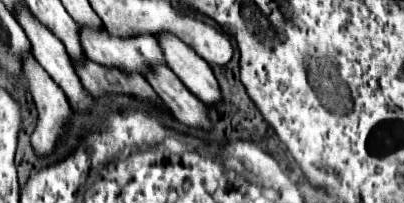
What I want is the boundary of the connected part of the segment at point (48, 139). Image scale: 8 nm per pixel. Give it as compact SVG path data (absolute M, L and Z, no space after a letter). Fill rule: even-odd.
M25 52L23 58L21 58L21 66L23 66L23 78L27 82L27 88L29 88L31 96L33 96L35 106L37 106L37 112L39 112L39 122L37 122L37 128L35 128L35 132L31 136L31 144L33 144L33 148L35 148L35 152L39 156L47 156L53 150L53 144L55 144L55 140L59 138L59 134L63 130L63 124L71 116L71 106L67 102L65 92L61 92L61 88L45 72L45 68L41 68L41 64L37 64L37 60L33 58L33 54Z

